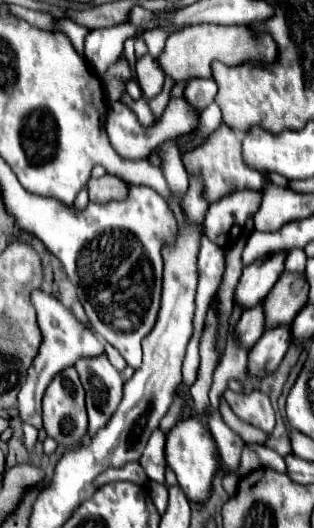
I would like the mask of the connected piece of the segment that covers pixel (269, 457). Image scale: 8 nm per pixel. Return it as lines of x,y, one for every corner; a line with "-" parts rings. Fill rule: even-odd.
252,444
252,448
254,448
256,454
260,456
262,466
268,466
268,468
274,468
276,472
286,474
286,462
284,462
282,456
278,456
274,450
270,450
270,448
266,448
266,446
254,446
254,444

